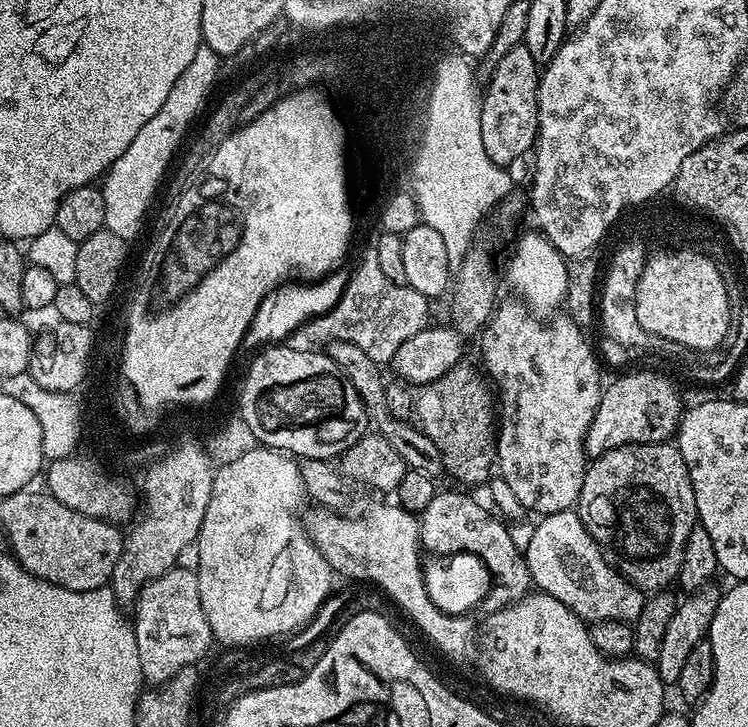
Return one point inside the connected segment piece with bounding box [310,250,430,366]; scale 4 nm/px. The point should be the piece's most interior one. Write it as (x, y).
(377, 315)

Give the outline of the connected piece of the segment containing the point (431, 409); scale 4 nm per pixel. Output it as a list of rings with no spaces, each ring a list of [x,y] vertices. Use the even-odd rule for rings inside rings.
[[[469,362],[454,365],[442,378],[429,384],[419,385],[414,392],[414,420],[421,432],[427,434],[430,442],[438,446],[441,457],[452,463],[452,472],[466,484],[480,484],[494,472],[496,459],[496,434],[498,431],[498,412],[494,407],[494,392],[485,373]]]

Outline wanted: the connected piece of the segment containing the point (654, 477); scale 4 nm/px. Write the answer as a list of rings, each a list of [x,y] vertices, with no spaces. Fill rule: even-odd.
[[[672,442],[662,444],[627,444],[626,446],[618,446],[606,454],[595,457],[595,459],[589,463],[588,471],[584,473],[578,511],[582,522],[588,527],[589,534],[593,536],[601,546],[607,546],[609,549],[612,547],[618,555],[625,556],[625,558],[628,559],[622,562],[619,561],[618,567],[621,574],[623,574],[630,583],[635,584],[637,588],[648,594],[656,594],[661,590],[667,589],[669,587],[668,583],[670,583],[671,580],[673,583],[673,581],[679,577],[682,558],[686,550],[686,538],[690,538],[690,530],[698,527],[696,491],[690,482],[690,474],[688,473],[686,462],[682,458],[679,448]]]

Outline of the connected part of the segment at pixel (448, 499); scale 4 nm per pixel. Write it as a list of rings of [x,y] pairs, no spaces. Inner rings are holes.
[[[444,490],[437,491],[430,506],[426,506],[426,510],[418,516],[420,542],[429,553],[451,556],[453,552],[469,552],[478,554],[478,558],[486,562],[494,583],[488,591],[488,597],[480,603],[479,611],[484,612],[485,617],[492,616],[509,604],[515,604],[527,596],[533,587],[532,575],[524,561],[523,551],[519,547],[516,549],[516,540],[508,533],[507,526],[503,524],[505,521],[499,515],[496,516],[491,516],[474,497],[464,492]]]

